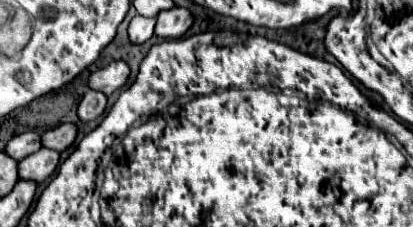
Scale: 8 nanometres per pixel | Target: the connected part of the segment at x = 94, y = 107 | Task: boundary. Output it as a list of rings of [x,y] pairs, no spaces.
[[[88,90],[82,98],[82,102],[78,104],[78,116],[82,122],[90,122],[98,116],[104,114],[106,110],[106,104],[108,104],[108,98],[106,94],[98,92],[98,90]]]

